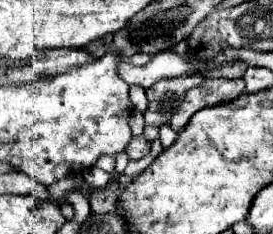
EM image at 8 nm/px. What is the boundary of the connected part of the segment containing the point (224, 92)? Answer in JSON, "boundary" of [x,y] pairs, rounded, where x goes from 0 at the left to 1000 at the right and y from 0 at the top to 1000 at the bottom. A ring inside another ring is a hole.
{"boundary":[[[762,338],[674,406],[674,432],[659,440],[659,457],[637,474],[623,509],[623,543],[645,568],[659,568],[718,474],[821,432],[850,432],[886,397],[894,397],[886,338]]]}

